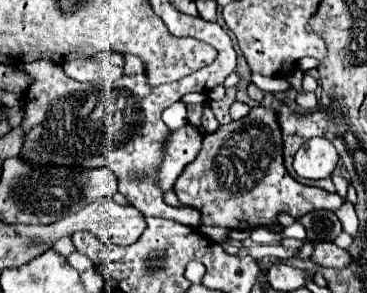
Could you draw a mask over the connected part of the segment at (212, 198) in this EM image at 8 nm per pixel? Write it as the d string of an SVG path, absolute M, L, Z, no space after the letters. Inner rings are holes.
M255 105L251 107L247 117L221 125L215 133L203 135L203 149L201 155L175 181L175 193L183 205L195 207L201 211L201 225L219 225L225 229L255 229L265 227L277 221L279 211L287 211L291 217L301 217L313 209L329 209L337 211L343 205L343 199L337 193L327 193L319 187L301 185L295 181L285 165L283 165L283 139L281 139L281 125L277 119L277 111L271 107Z

